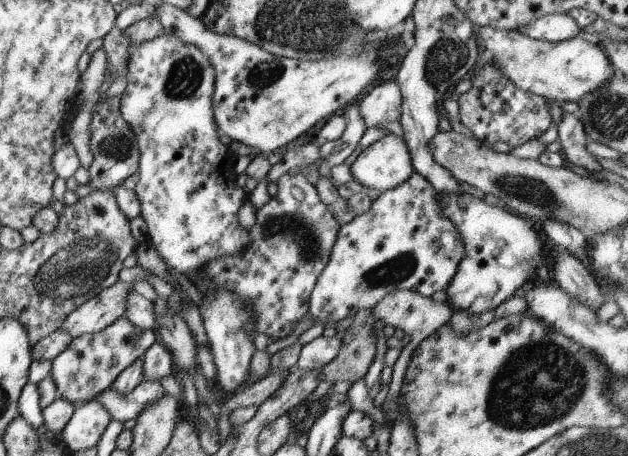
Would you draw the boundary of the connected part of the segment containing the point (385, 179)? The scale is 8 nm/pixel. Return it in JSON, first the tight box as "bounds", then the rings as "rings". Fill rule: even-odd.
{"bounds":[349,134,413,192],"rings":[[[387,134],[364,150],[349,167],[351,178],[365,190],[383,192],[399,186],[413,173],[411,156],[402,136]]]}

